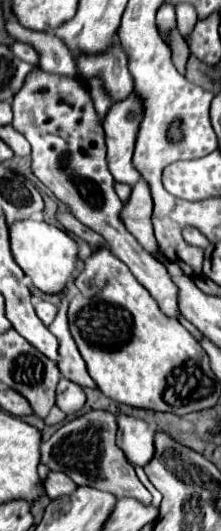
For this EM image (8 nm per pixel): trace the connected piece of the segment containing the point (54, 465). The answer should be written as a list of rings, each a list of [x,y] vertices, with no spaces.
[[[89,411],[69,423],[61,425],[57,433],[41,443],[41,463],[49,467],[49,471],[67,473],[77,485],[95,487],[99,491],[107,491],[117,499],[131,497],[139,503],[151,503],[151,493],[137,479],[135,469],[127,463],[123,451],[115,445],[117,419],[107,411]]]

